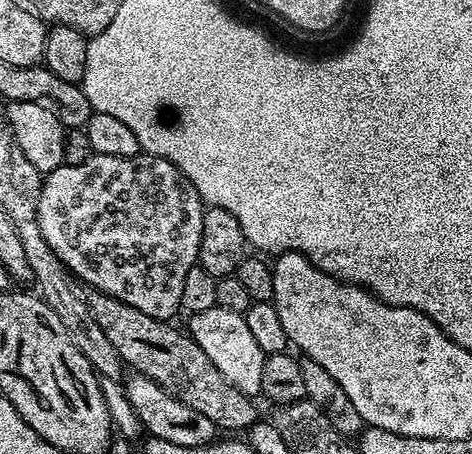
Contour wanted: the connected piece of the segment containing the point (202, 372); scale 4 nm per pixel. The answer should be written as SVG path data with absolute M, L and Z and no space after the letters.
M91 292L88 300L96 323L100 323L104 335L108 335L123 364L127 368L132 367L135 374L155 381L190 409L205 415L212 420L217 430L240 433L259 420L260 413L253 398L232 387L187 332L178 331L169 322L152 319L136 307L129 307L107 293Z

